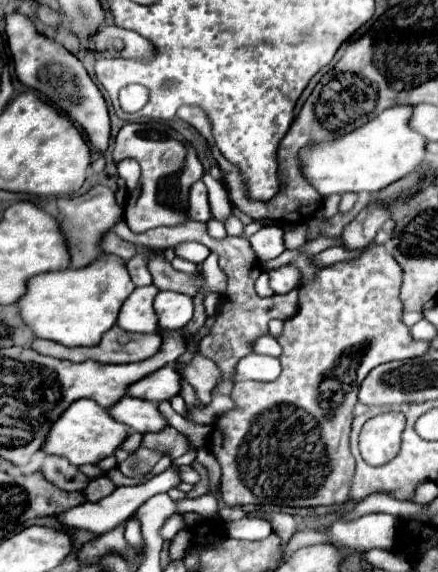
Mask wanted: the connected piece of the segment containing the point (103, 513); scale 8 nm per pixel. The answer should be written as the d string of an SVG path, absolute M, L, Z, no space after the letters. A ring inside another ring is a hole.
M172 464L172 466L166 468L162 474L154 476L152 480L148 480L148 482L144 482L144 484L140 484L140 486L120 486L120 488L116 488L116 492L112 492L112 496L106 496L104 500L84 502L84 504L80 504L80 506L76 506L76 508L70 508L68 512L64 512L64 514L60 516L60 522L62 522L62 526L66 526L66 528L90 530L90 532L94 532L94 534L98 536L98 534L104 534L106 530L112 530L112 528L124 524L124 522L132 516L132 512L136 512L136 508L138 508L140 504L144 504L144 500L148 500L148 498L152 498L152 496L156 496L156 494L168 492L170 488L176 488L180 482L182 482L182 480L180 480L180 468L178 468L176 464Z

